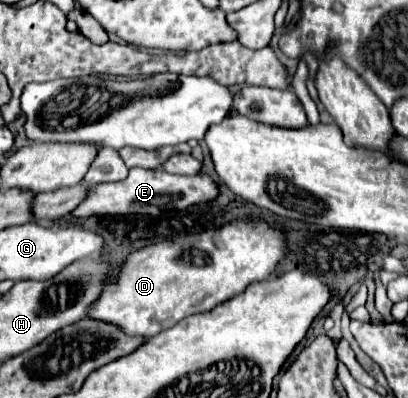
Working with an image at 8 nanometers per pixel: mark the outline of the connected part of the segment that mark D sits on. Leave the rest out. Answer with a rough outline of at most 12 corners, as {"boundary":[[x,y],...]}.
{"boundary":[[260,217],[128,255],[90,317],[154,337],[288,253]]}

